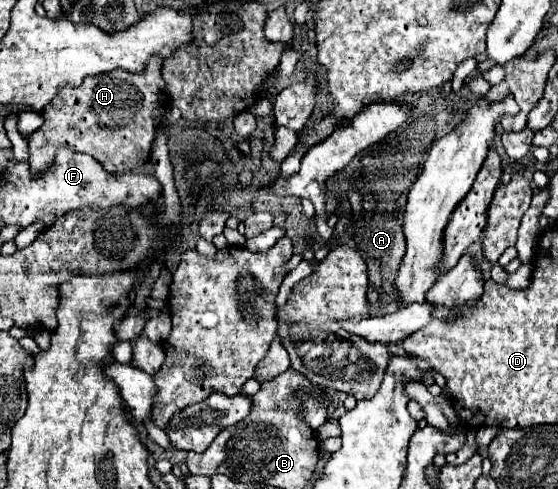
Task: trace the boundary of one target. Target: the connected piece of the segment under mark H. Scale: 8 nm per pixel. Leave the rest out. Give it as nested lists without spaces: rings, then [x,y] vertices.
[[[155,56],[143,74],[129,74],[125,70],[113,70],[99,76],[87,76],[77,88],[61,88],[59,94],[41,110],[45,118],[43,126],[31,134],[29,142],[29,164],[33,174],[39,174],[55,160],[59,146],[69,146],[75,152],[91,154],[97,162],[103,164],[107,172],[131,172],[143,166],[149,160],[151,142],[155,138],[155,124],[151,112],[155,106],[165,104],[165,82],[161,78],[161,60]]]

